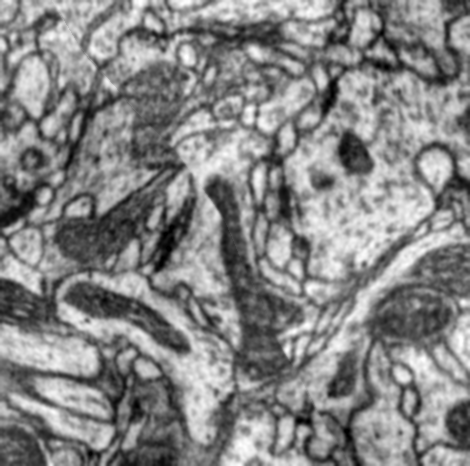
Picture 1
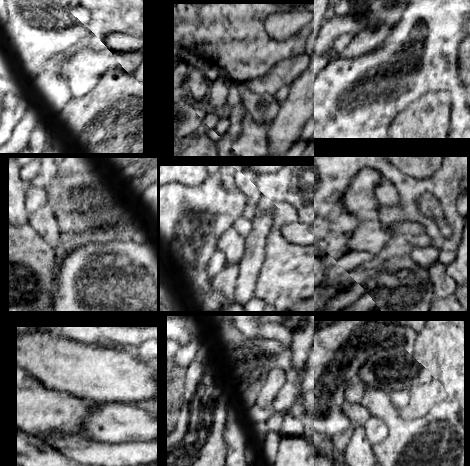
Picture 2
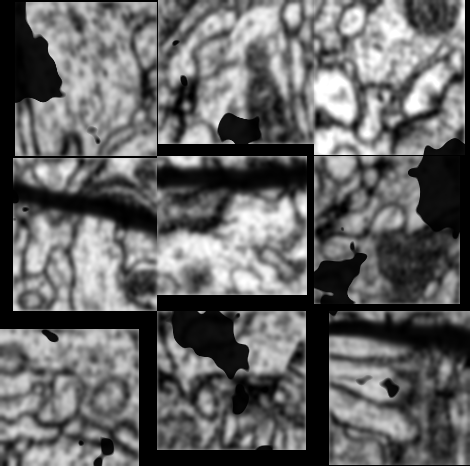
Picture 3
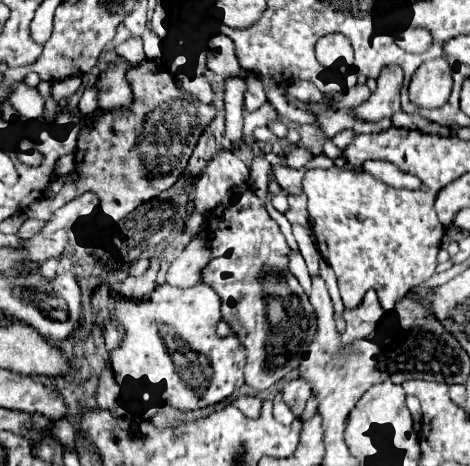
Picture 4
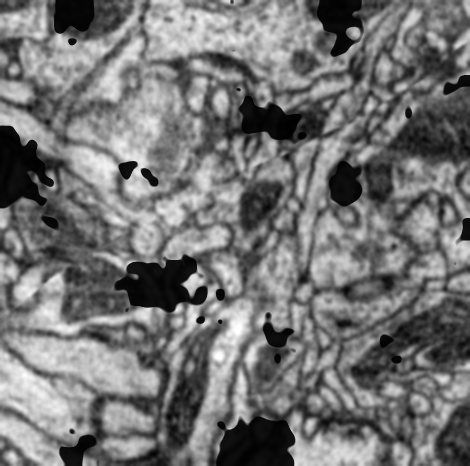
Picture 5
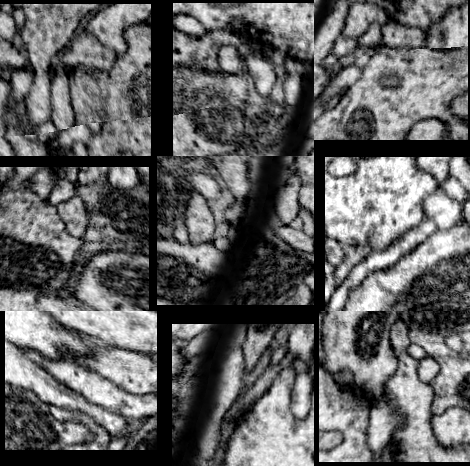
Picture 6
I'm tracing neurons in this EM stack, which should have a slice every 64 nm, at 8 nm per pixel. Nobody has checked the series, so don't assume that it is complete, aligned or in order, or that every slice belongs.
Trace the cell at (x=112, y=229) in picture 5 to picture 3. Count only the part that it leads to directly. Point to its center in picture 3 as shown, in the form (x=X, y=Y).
(x=447, y=294)

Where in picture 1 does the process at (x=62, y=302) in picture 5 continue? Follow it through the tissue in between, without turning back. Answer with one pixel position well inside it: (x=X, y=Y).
(x=98, y=305)

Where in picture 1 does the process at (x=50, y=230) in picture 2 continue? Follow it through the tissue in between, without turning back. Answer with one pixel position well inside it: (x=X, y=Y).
(x=27, y=242)

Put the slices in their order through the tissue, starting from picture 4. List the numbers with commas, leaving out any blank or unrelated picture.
4, 3, 1, 6, 2, 5

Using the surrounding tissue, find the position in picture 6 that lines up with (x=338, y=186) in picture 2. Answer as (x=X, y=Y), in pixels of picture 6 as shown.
(x=392, y=132)

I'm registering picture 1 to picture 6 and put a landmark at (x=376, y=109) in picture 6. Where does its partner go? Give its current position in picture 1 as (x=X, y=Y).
(x=366, y=134)

